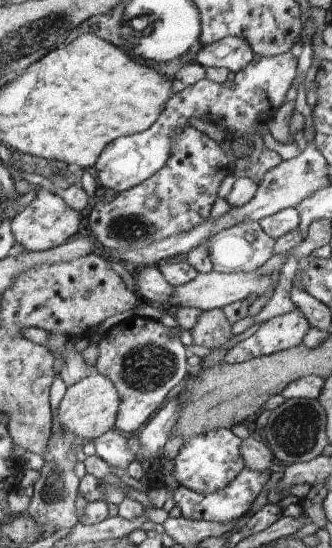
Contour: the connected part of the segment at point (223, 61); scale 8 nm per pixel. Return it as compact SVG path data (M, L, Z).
M227 37L220 42L205 45L197 53L197 62L207 67L227 68L235 74L244 70L256 53L251 44L240 37Z

